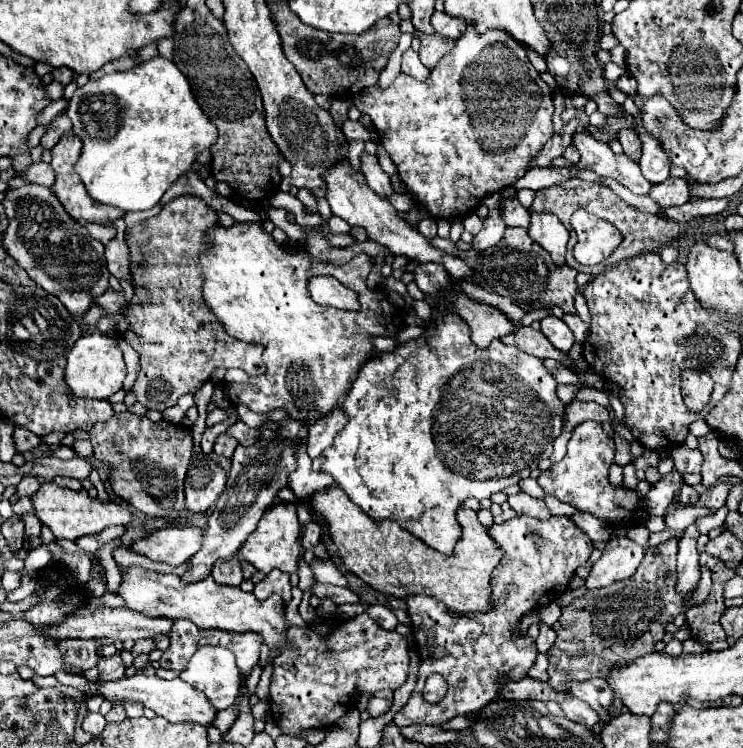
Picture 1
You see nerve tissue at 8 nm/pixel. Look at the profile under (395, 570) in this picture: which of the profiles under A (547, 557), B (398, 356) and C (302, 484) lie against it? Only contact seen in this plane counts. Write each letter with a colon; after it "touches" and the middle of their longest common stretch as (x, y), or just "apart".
A: touches (491, 581)
B: touches (403, 527)
C: touches (320, 492)

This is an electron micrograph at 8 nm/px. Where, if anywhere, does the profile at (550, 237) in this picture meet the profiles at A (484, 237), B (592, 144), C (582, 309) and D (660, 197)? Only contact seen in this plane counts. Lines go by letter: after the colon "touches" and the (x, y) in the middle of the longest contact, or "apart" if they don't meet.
A: apart
B: apart
C: apart
D: apart

